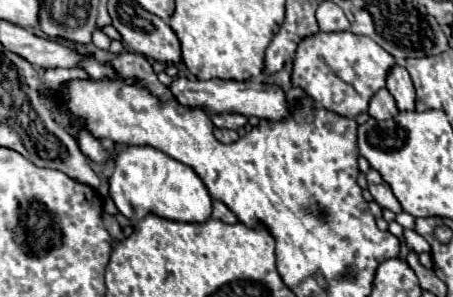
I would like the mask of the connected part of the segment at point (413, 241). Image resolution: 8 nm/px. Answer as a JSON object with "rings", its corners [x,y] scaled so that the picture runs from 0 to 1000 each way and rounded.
{"rings":[[[894,778],[894,811],[898,811],[898,832],[912,838],[916,852],[938,852],[938,845],[947,852],[951,845],[951,825],[916,778]]]}

